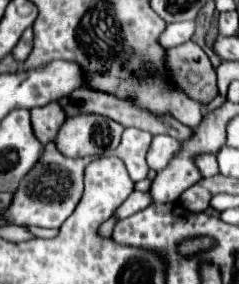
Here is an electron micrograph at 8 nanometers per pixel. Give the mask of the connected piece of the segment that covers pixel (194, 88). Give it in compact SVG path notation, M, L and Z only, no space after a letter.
M192 40L166 50L166 68L170 80L174 80L178 90L186 92L188 98L210 102L214 94L218 94L216 72L204 50Z

